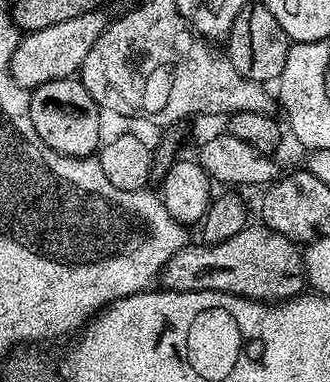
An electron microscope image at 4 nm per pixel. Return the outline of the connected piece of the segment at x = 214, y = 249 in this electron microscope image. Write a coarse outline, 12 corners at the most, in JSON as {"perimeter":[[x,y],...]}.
{"perimeter":[[250,223],[186,243],[161,269],[175,292],[262,302],[306,291],[298,241]]}

